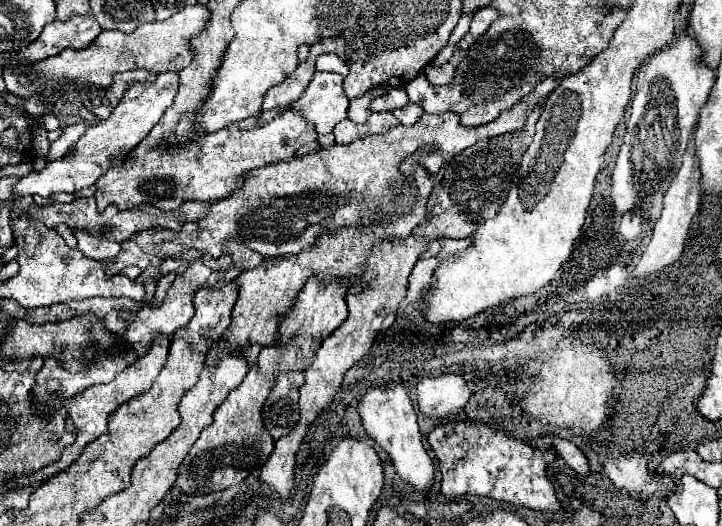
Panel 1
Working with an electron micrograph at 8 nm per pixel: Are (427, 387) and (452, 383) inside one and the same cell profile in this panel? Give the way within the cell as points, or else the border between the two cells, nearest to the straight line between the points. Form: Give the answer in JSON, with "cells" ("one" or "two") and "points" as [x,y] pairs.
{"cells":"one","points":[[439,392]]}

